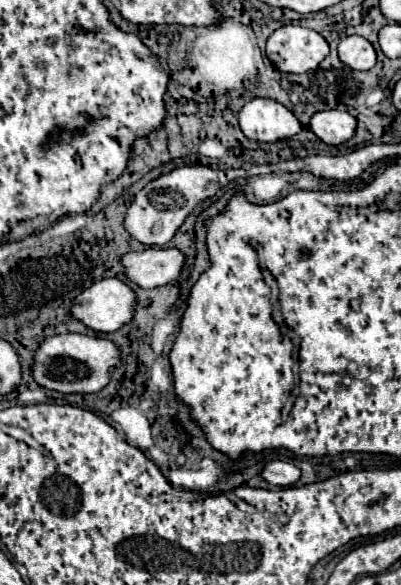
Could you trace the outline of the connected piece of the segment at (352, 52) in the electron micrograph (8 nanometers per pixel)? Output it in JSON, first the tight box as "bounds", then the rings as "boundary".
{"bounds":[339,36,377,70],"boundary":[[[345,36],[339,42],[339,58],[353,70],[371,70],[377,62],[373,44],[363,36]]]}

